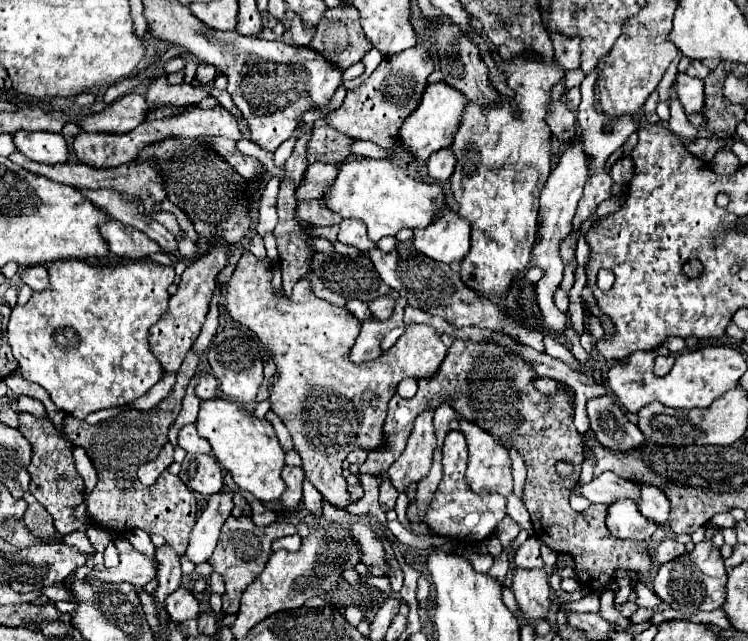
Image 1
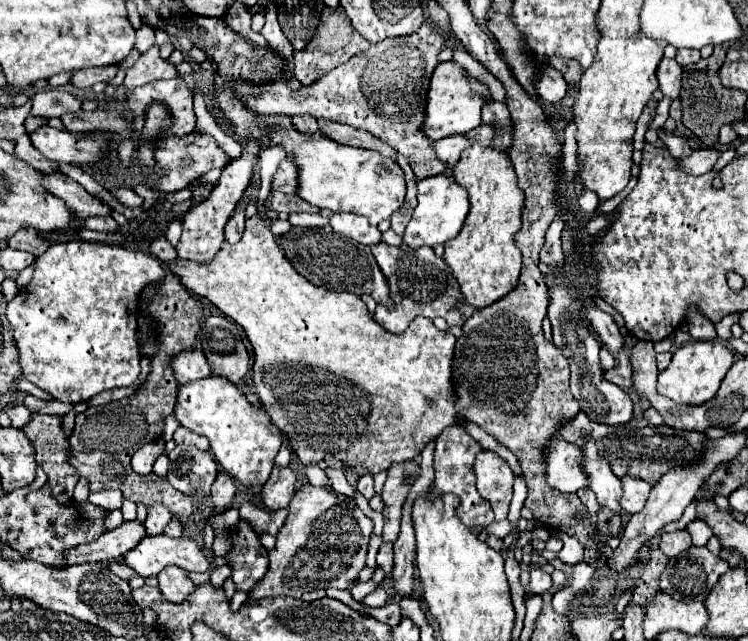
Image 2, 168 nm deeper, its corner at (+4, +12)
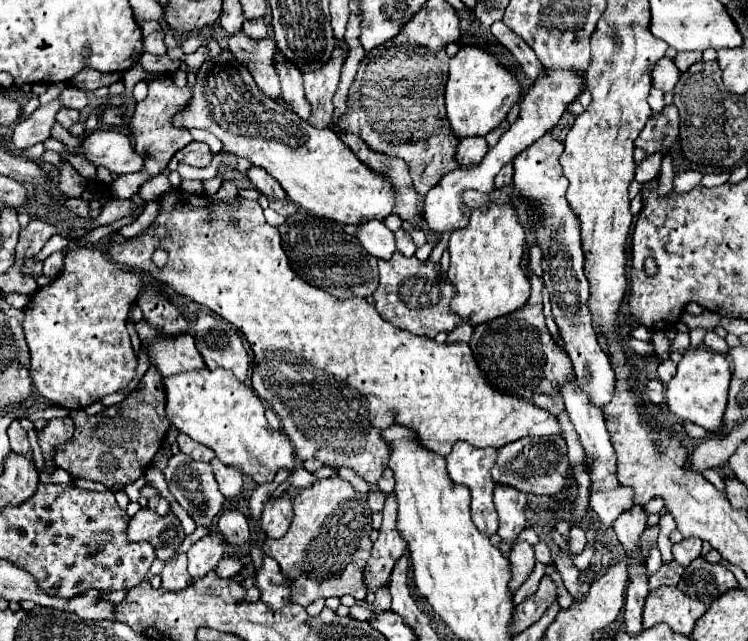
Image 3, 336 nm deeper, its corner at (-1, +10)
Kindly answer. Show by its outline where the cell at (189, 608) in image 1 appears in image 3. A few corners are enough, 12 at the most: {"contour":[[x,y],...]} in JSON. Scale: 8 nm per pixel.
{"contour":[[175,552],[161,570],[163,590],[183,590],[193,578],[187,556]]}

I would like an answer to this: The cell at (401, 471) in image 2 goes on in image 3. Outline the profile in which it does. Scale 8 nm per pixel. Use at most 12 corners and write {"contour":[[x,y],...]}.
{"contour":[[389,494],[379,538],[363,572],[367,590],[389,584],[407,542],[397,530],[395,498]]}

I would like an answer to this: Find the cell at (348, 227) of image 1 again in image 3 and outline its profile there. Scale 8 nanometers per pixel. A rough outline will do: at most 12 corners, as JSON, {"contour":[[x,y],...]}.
{"contour":[[379,220],[357,232],[363,248],[381,260],[395,252],[393,232]]}

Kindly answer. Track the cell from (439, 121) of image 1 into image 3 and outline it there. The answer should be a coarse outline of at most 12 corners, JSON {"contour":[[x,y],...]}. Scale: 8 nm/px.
{"contour":[[463,44],[445,88],[455,136],[485,136],[517,104],[519,80]]}

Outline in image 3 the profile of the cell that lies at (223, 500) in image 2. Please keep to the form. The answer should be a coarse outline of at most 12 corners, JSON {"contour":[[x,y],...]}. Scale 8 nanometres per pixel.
{"contour":[[211,462],[215,480],[225,498],[237,496],[241,490],[241,472]]}

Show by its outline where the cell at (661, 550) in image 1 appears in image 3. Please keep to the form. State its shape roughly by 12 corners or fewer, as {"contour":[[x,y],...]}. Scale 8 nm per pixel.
{"contour":[[685,538],[673,544],[675,562],[689,566],[701,556],[701,540]]}

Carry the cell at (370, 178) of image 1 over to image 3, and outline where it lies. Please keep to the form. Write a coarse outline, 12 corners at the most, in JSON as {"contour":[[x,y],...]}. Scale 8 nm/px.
{"contour":[[227,48],[173,126],[203,128],[293,204],[383,220],[397,194],[331,128],[257,88]]}

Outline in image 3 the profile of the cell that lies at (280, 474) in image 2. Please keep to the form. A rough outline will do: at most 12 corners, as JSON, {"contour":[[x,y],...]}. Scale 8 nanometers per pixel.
{"contour":[[287,494],[267,500],[261,530],[267,538],[283,538],[293,506]]}

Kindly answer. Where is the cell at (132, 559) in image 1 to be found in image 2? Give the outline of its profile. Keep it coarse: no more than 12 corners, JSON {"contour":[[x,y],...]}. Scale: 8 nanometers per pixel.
{"contour":[[144,536],[124,560],[142,578],[210,568],[194,540]]}

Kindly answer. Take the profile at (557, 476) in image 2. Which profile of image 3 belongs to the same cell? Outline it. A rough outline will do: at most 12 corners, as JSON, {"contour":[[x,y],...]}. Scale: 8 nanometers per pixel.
{"contour":[[521,438],[497,448],[491,480],[523,494],[567,490],[567,444]]}

